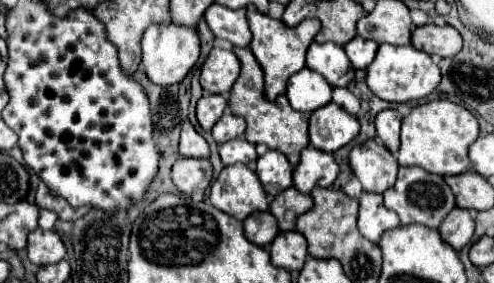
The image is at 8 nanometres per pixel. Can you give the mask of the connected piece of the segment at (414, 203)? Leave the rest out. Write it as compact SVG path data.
M399 167L397 183L391 189L387 189L383 197L385 197L385 207L399 215L401 225L409 225L413 221L431 229L439 229L441 221L455 207L453 191L445 183L445 179L441 175L427 173L421 167Z

